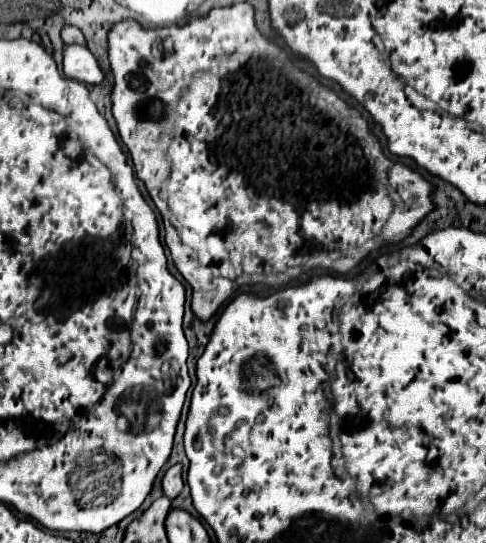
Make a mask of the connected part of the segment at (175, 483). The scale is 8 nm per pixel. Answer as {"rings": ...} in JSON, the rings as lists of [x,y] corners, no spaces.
{"rings":[[[174,465],[174,467],[170,467],[168,471],[166,471],[166,475],[164,475],[164,479],[162,479],[162,491],[164,491],[164,495],[172,501],[172,499],[176,499],[178,495],[180,495],[180,491],[182,491],[182,465]]]}

